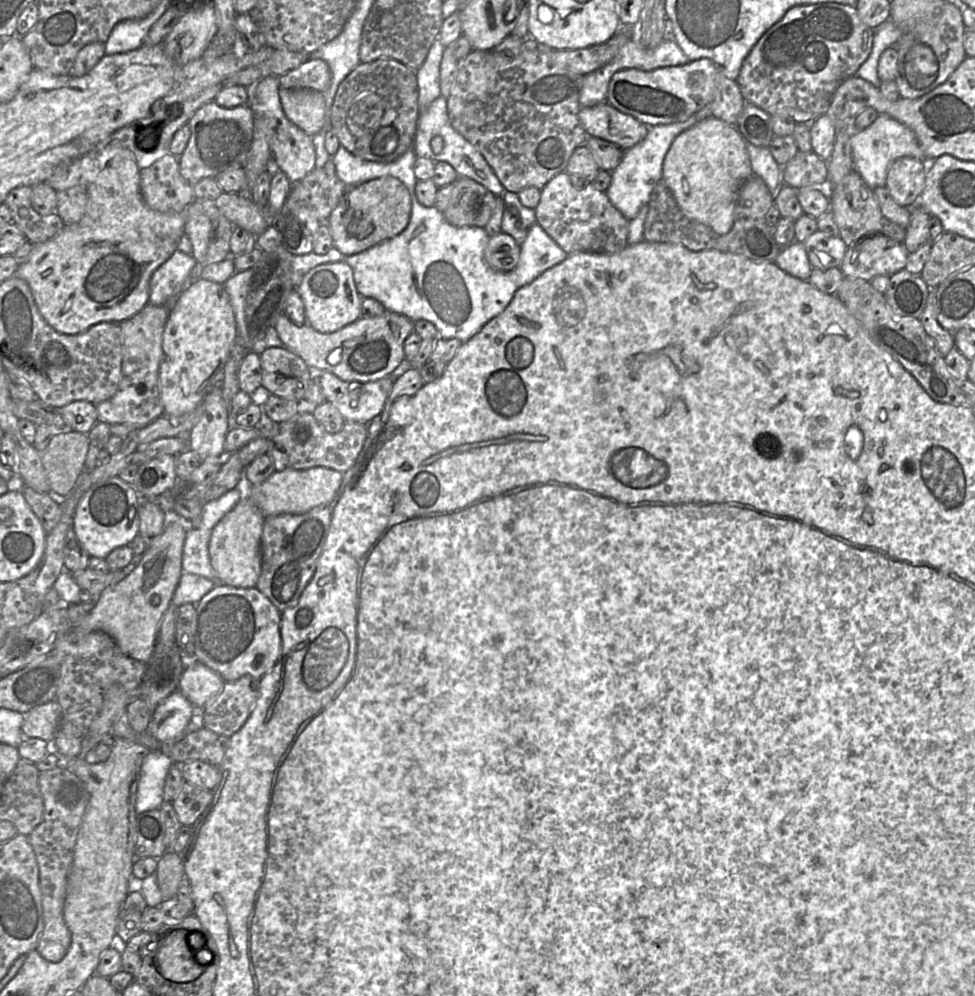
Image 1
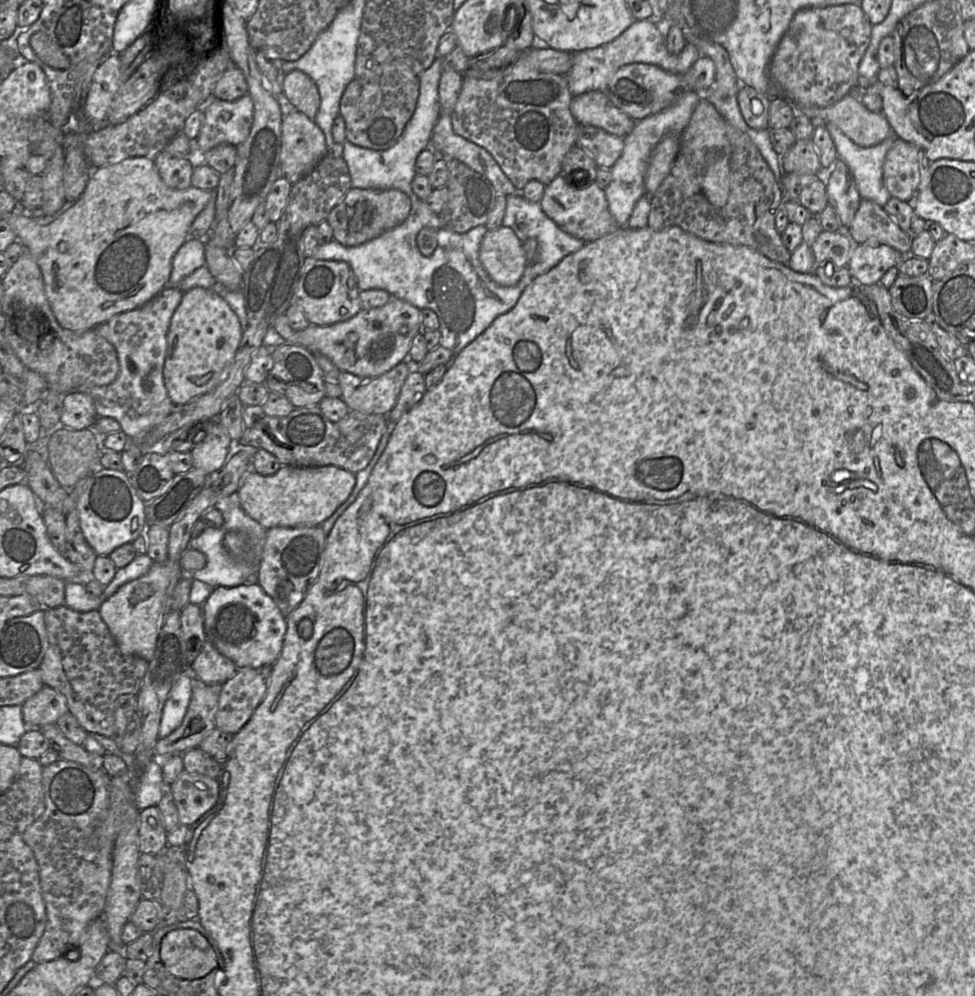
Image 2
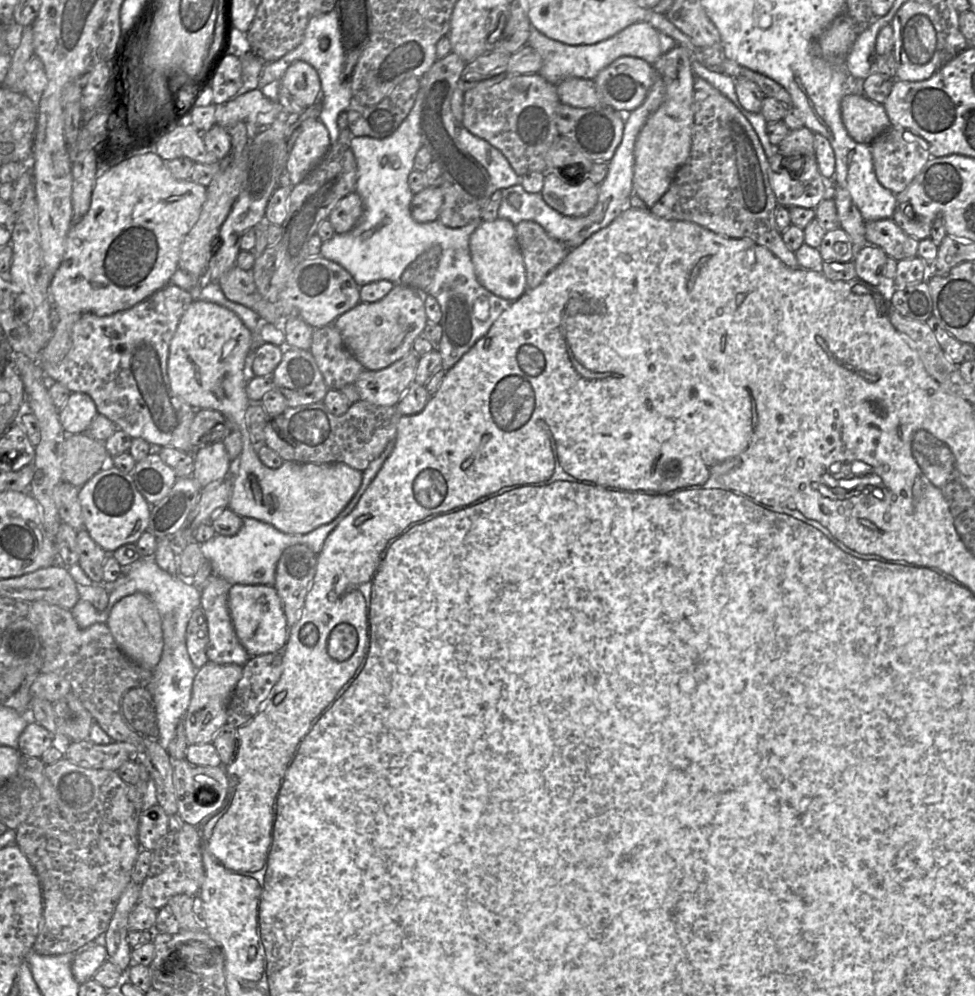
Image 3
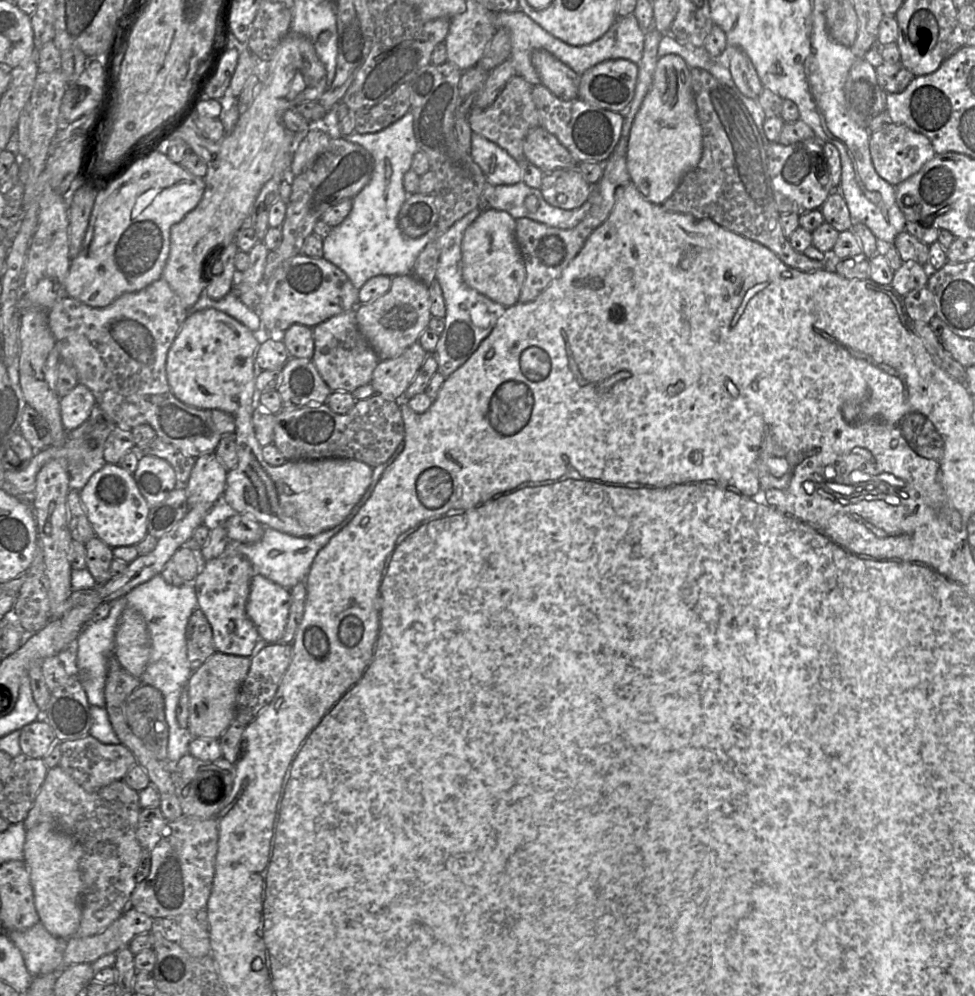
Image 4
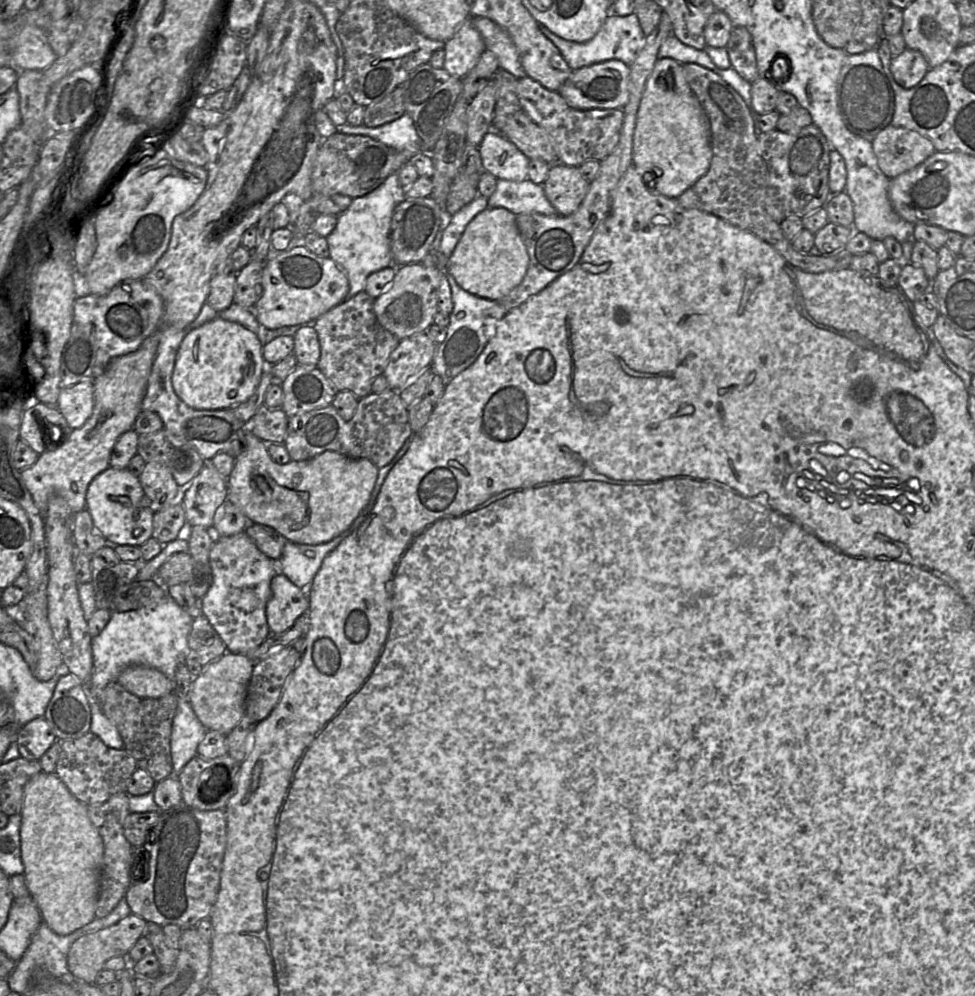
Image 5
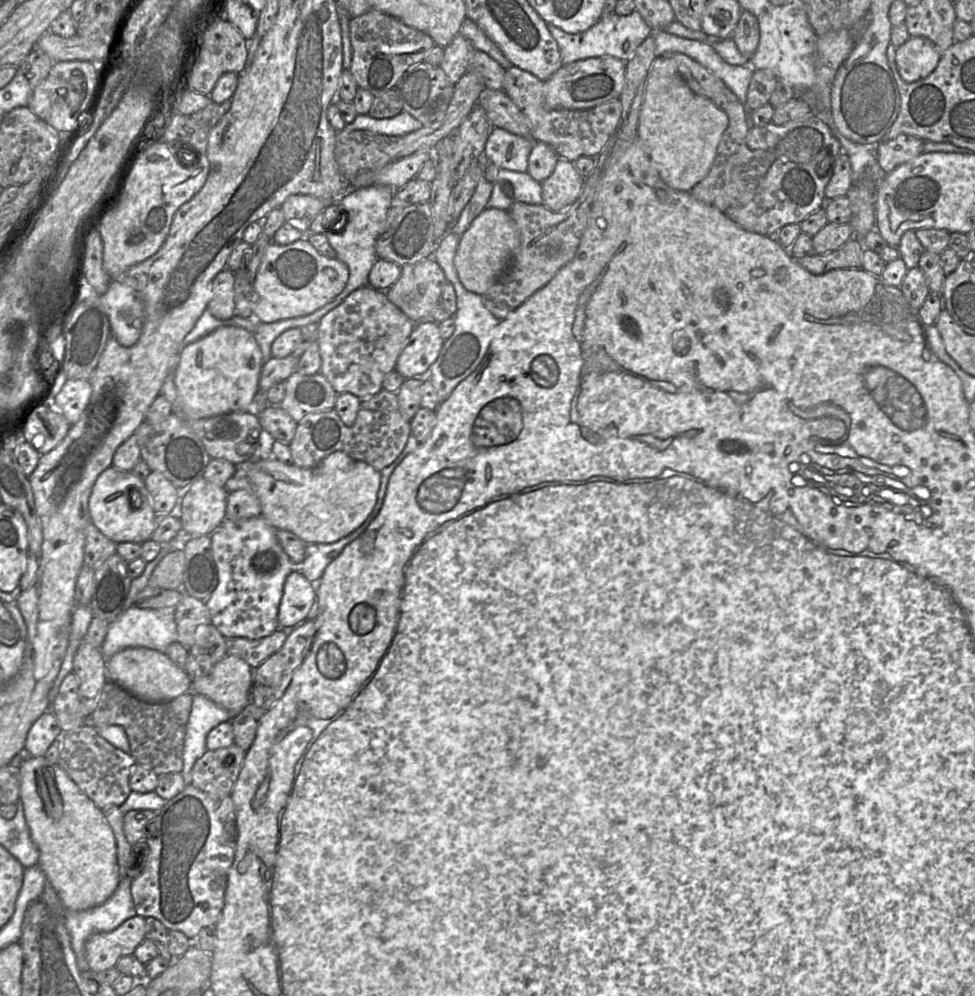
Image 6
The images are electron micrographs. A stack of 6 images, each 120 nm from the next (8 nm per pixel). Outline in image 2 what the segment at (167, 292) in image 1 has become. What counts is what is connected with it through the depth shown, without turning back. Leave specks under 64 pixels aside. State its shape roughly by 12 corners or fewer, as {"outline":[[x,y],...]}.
{"outline":[[188,237],[172,259],[168,286],[205,265],[205,239]]}

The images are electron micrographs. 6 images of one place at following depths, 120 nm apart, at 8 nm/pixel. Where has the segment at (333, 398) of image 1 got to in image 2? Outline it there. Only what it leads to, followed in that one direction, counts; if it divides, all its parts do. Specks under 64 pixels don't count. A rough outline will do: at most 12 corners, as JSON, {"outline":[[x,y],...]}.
{"outline":[[413,365],[377,377],[340,372],[350,410],[387,416]]}

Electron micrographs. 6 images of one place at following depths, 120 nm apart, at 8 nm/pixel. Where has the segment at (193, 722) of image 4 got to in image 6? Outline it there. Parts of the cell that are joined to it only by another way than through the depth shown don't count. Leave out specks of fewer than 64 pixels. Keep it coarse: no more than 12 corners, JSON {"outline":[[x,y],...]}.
{"outline":[[226,655],[208,675],[192,680],[234,718],[250,703],[253,674]]}

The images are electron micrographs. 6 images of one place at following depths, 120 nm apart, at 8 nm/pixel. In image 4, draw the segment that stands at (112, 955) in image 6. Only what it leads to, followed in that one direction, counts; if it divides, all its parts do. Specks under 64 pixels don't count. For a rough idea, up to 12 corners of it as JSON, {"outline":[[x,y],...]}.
{"outline":[[128,906],[103,932],[66,941],[63,967],[129,947],[156,921]]}

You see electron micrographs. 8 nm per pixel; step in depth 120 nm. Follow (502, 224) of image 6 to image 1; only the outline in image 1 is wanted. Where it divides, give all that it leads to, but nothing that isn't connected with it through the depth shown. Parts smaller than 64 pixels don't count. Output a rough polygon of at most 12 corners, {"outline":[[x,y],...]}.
{"outline":[[500,232],[489,238],[487,264],[498,272],[517,266],[521,247]]}

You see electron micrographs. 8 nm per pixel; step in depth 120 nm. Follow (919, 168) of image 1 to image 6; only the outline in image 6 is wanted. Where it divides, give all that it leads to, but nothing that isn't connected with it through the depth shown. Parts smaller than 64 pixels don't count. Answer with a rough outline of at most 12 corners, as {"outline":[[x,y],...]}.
{"outline":[[903,134],[874,148],[885,175],[924,153],[924,141]]}

